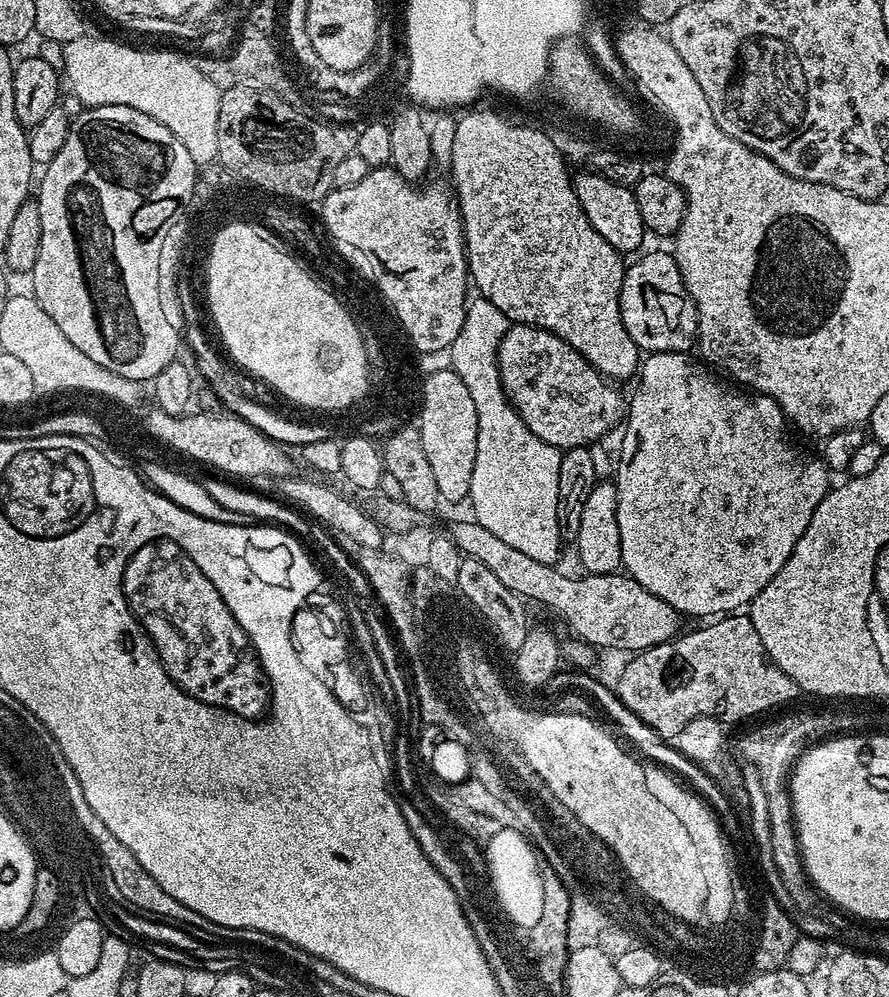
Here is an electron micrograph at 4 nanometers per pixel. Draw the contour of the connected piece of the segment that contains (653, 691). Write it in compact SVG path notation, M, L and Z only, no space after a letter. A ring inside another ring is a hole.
M728 614L709 624L712 624L709 628L700 628L697 632L685 631L666 644L635 653L633 661L616 684L614 691L620 701L635 716L642 718L642 722L657 737L672 738L668 736L678 735L695 716L708 716L704 718L715 718L717 721L744 720L747 716L756 716L775 704L784 704L798 696L796 683L768 659L768 651L762 646L762 638L758 638L758 630L754 630L751 615Z

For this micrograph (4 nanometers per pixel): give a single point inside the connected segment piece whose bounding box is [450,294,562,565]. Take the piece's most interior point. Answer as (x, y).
(514, 489)

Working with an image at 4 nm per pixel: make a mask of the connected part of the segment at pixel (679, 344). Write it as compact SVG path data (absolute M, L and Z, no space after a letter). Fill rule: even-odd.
M671 251L647 252L625 267L620 291L622 322L636 347L645 353L691 353L696 340L696 307L682 282L676 257Z

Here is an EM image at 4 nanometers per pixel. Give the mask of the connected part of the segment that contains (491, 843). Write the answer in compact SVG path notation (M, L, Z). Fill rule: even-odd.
M499 827L492 838L485 841L484 855L488 878L492 880L507 918L518 926L517 929L531 931L546 916L543 911L544 878L536 848L525 834Z

